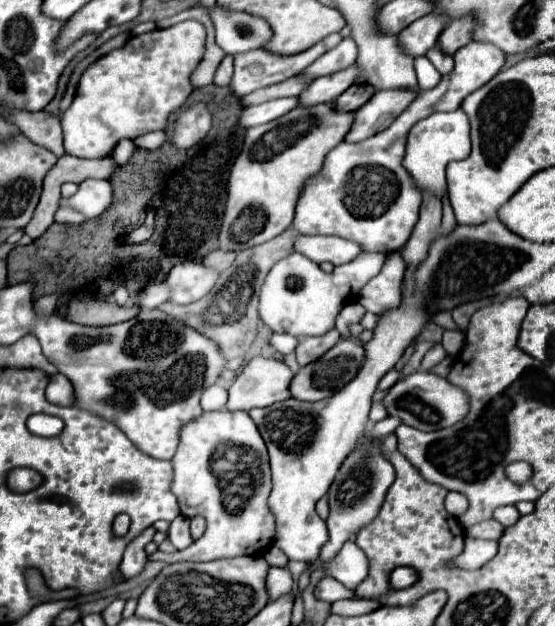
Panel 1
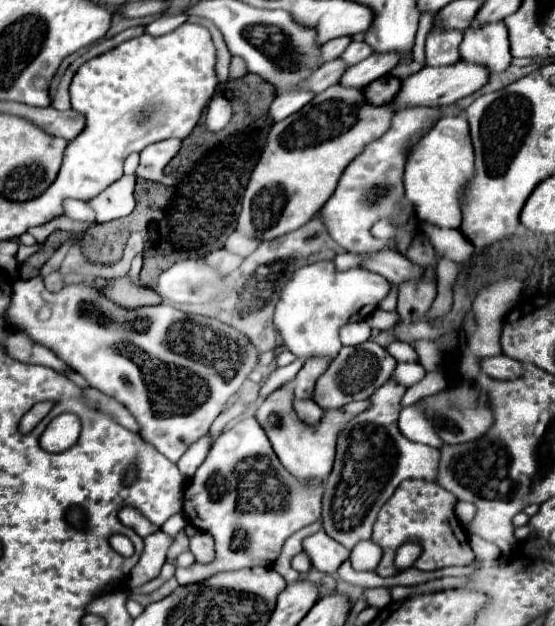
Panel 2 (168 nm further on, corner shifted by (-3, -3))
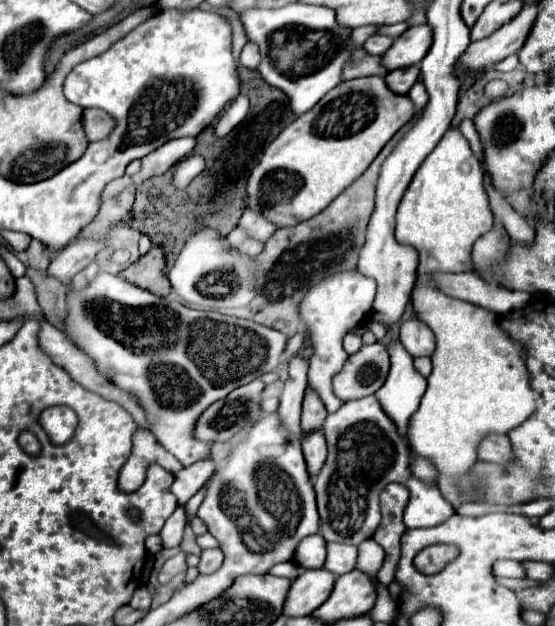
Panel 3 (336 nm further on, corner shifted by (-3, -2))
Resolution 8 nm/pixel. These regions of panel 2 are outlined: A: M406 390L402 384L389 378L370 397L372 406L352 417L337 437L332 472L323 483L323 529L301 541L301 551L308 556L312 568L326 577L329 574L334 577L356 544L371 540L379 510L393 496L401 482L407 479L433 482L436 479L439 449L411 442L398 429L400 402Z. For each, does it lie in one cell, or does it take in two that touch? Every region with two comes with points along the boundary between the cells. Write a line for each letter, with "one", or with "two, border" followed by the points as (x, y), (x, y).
A: two, border (322, 529), (336, 540), (350, 551)

